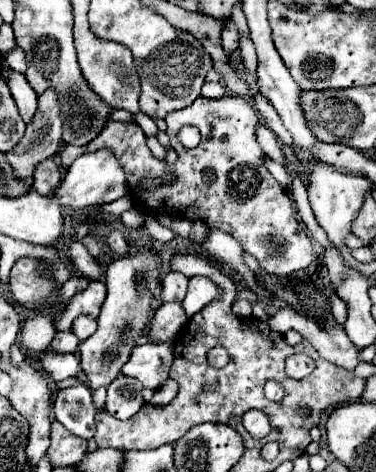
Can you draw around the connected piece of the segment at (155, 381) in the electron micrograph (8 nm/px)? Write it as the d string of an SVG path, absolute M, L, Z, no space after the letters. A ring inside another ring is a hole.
M148 343L134 347L122 373L136 377L148 389L160 389L168 381L168 371L174 361L174 343Z

